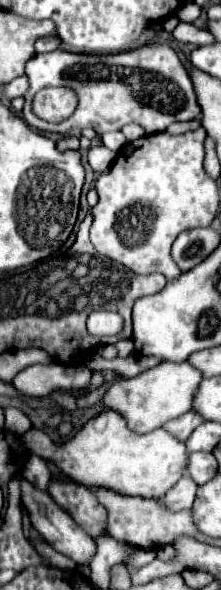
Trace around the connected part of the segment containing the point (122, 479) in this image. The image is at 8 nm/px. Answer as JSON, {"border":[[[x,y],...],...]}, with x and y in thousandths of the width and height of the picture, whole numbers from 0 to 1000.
{"border":[[[475,695],[412,708],[348,732],[348,739],[276,756],[258,756],[195,729],[167,725],[140,725],[95,742],[140,769],[240,783],[285,803],[312,803],[321,814],[348,814],[376,824],[421,820],[421,827],[520,827],[520,834],[557,834],[557,841],[729,844],[801,820],[846,790],[846,759],[828,749],[738,725],[674,736],[611,736],[511,695]]]}

